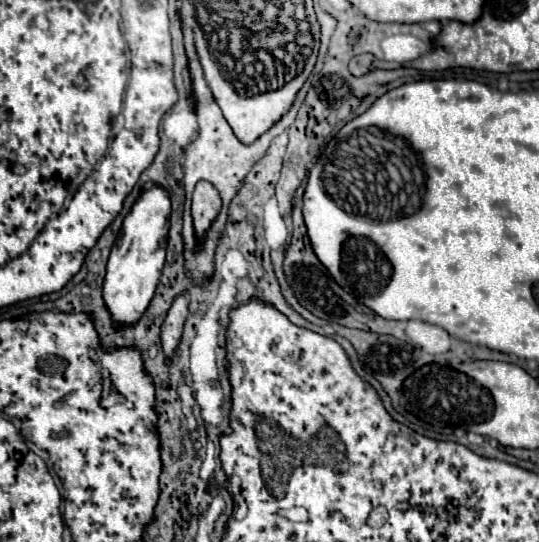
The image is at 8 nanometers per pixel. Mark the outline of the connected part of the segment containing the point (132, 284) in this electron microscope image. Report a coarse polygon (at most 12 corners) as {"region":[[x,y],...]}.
{"region":[[147,188],[123,220],[103,282],[137,322],[165,264],[171,200]]}

